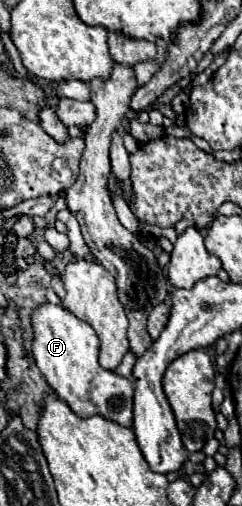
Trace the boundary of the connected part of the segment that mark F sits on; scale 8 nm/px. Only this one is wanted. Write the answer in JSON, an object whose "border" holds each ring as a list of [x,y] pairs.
{"border":[[[44,304],[32,314],[34,326],[34,360],[58,394],[62,402],[70,406],[80,418],[90,418],[94,414],[108,416],[108,420],[132,428],[132,404],[134,404],[134,382],[118,376],[112,370],[104,370],[98,364],[100,340],[90,324],[78,320],[72,312],[62,306]]]}

